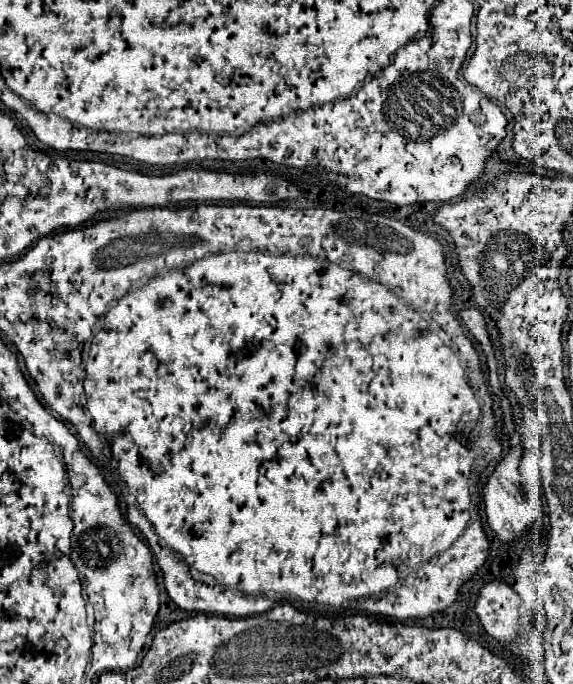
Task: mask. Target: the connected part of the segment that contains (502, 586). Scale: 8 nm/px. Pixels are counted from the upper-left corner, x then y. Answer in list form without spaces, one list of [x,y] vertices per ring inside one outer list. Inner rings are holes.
[[[490,581],[480,589],[474,605],[482,627],[498,641],[512,641],[518,635],[520,597],[504,581]]]

